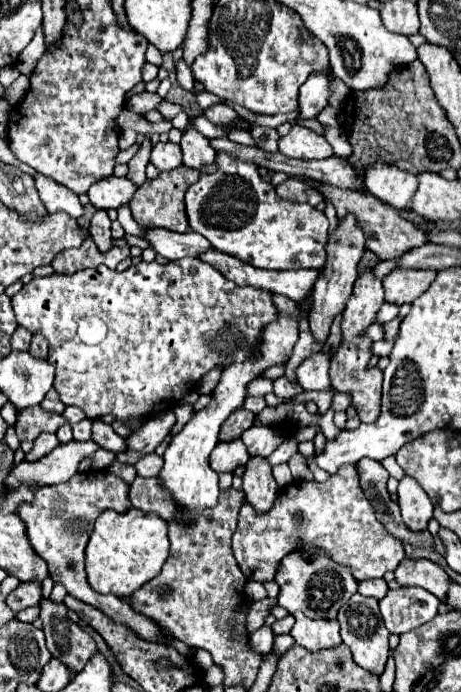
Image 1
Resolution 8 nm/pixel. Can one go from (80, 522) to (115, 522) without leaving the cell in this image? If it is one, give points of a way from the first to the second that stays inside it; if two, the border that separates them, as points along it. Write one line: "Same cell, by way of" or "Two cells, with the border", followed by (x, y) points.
Two cells, with the border (87, 577), (85, 548), (94, 530), (96, 519), (108, 509), (127, 511), (131, 506)

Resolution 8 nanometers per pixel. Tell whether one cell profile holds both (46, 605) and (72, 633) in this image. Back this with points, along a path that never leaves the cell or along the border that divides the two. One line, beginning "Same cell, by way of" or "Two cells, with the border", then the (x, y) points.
Same cell, by way of (70, 635)

